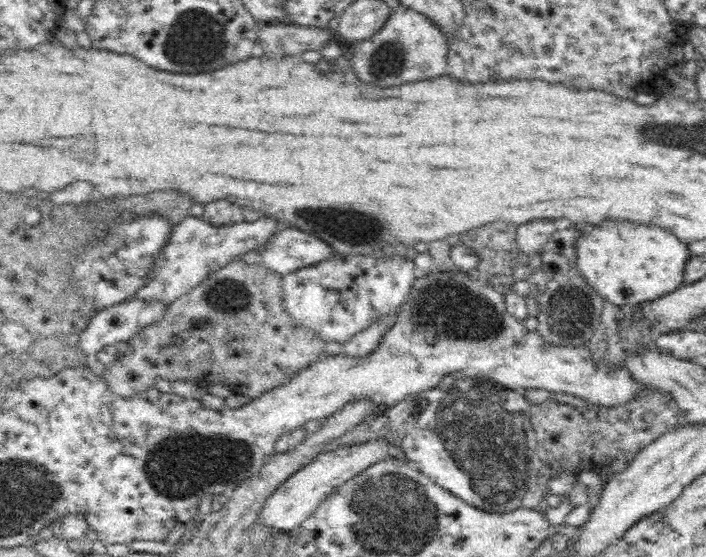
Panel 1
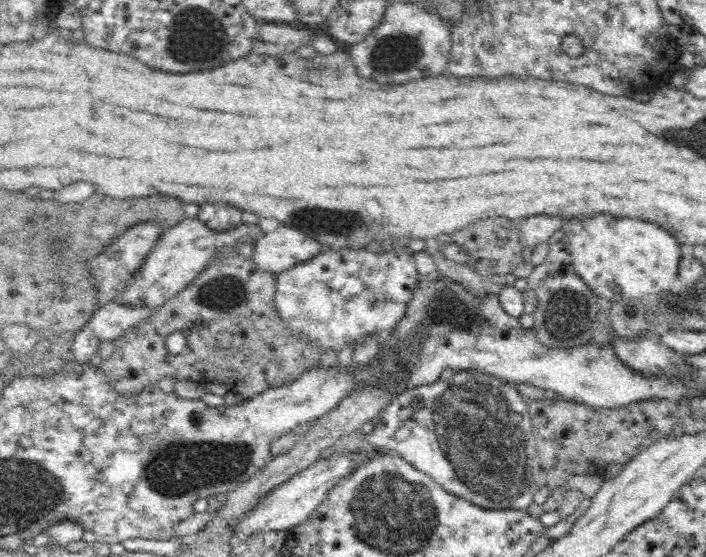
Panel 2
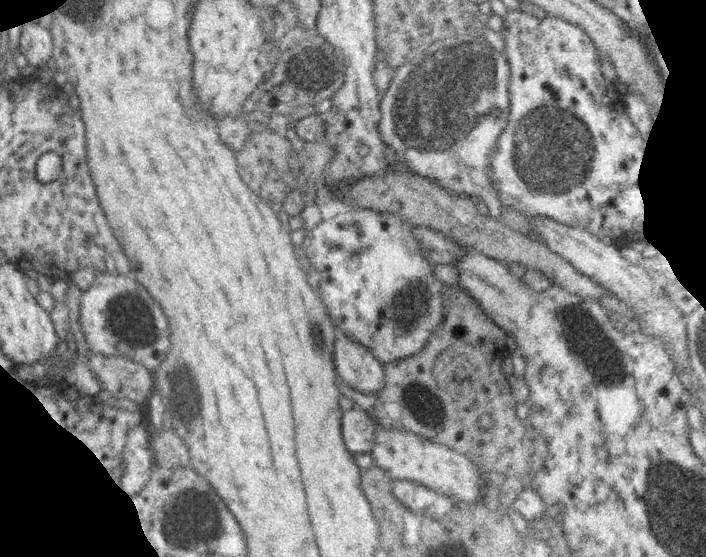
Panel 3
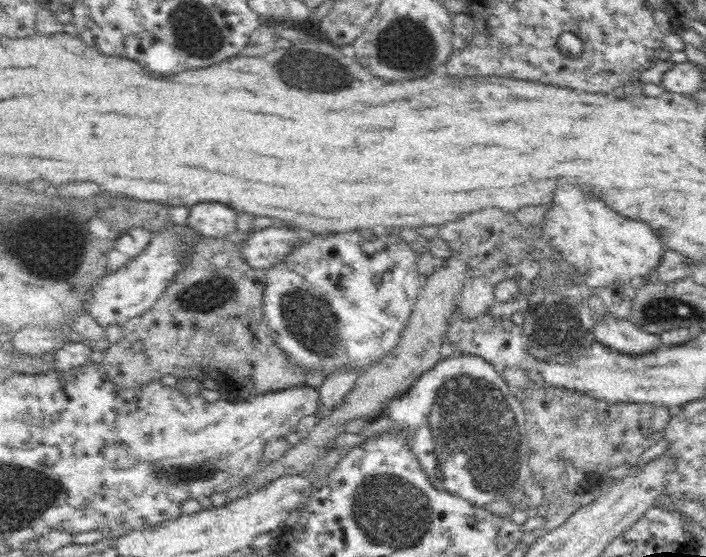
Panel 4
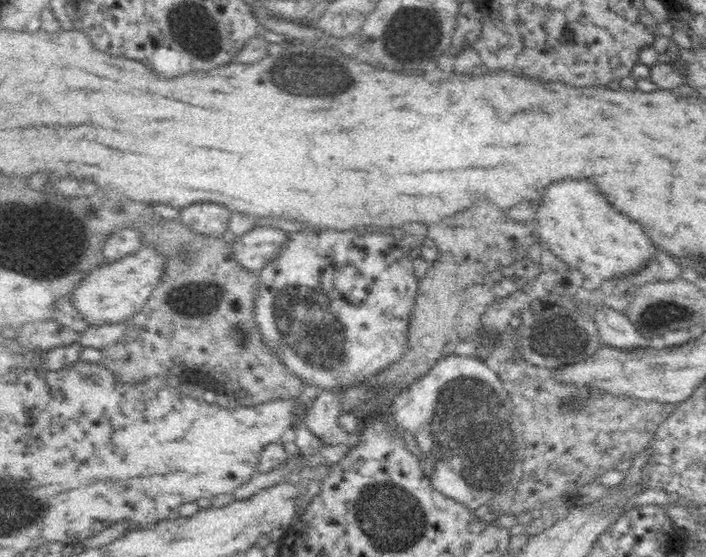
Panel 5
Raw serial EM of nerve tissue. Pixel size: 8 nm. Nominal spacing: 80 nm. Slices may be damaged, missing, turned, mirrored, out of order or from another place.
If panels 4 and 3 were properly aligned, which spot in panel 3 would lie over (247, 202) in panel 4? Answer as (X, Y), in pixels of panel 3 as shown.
(330, 409)

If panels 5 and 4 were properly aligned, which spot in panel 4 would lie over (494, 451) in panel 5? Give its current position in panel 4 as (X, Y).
(495, 448)

